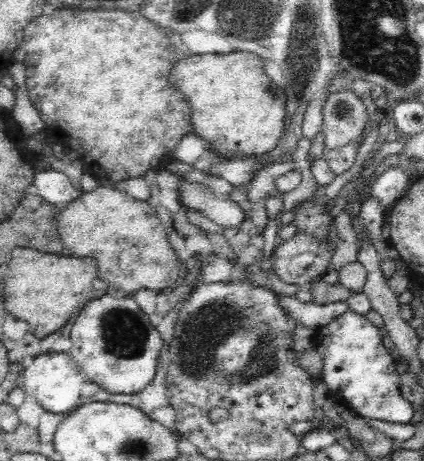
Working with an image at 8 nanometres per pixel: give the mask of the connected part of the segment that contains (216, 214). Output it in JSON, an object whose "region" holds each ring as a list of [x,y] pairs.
{"region":[[[182,183],[179,188],[181,202],[207,216],[212,222],[224,228],[238,226],[244,220],[244,213],[234,201],[217,199],[208,187],[192,183]]]}

